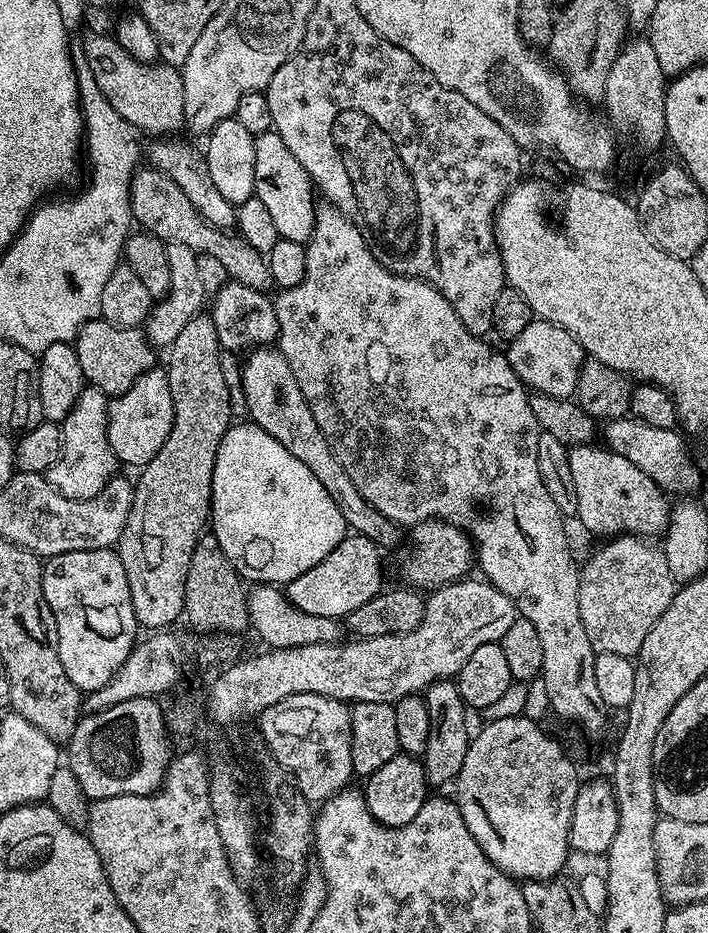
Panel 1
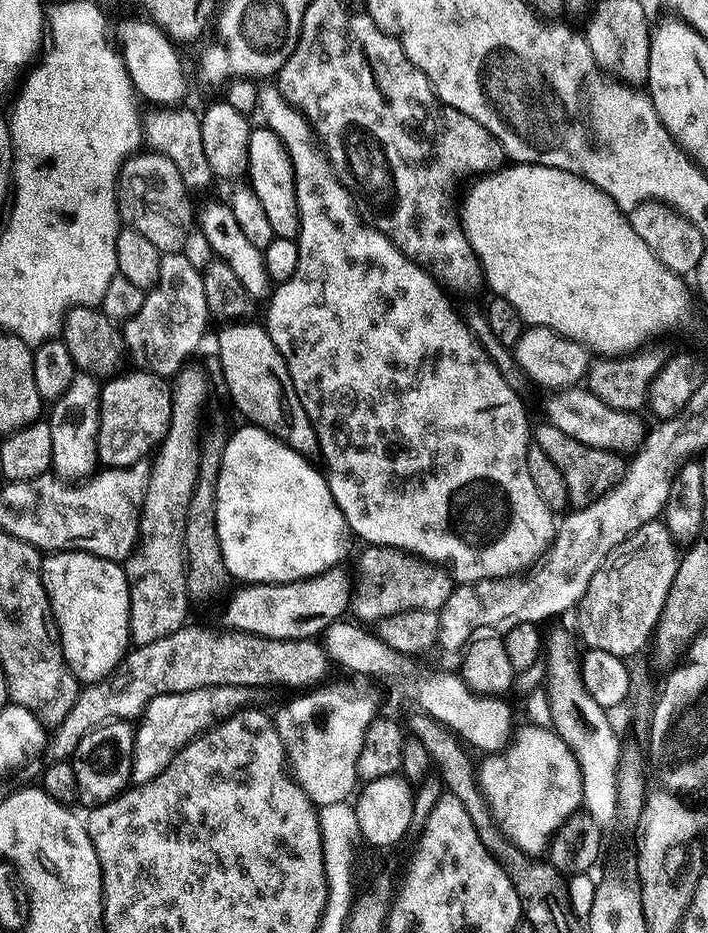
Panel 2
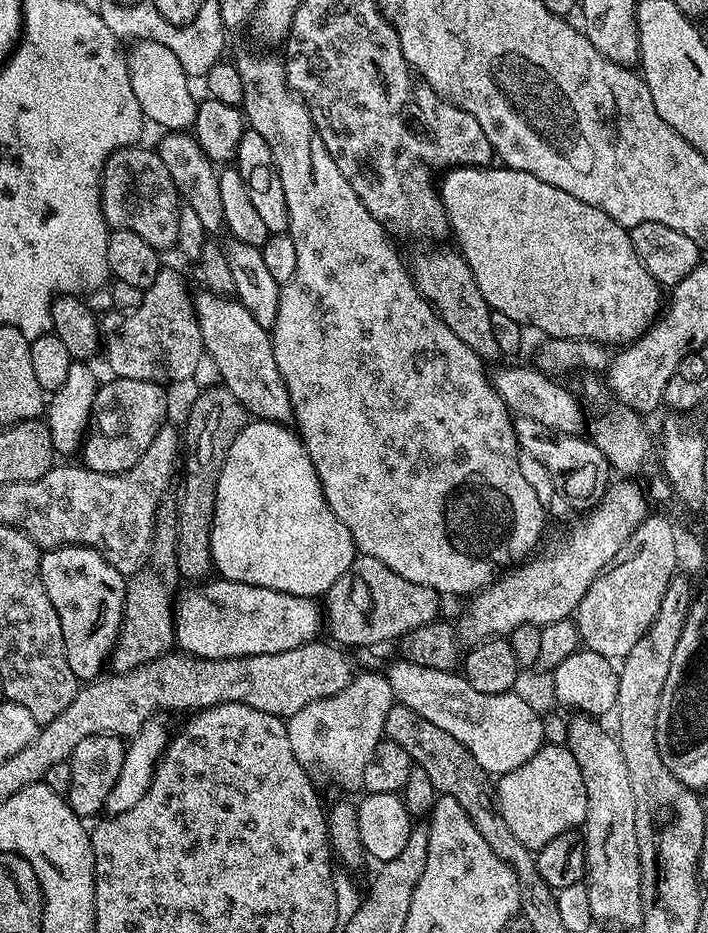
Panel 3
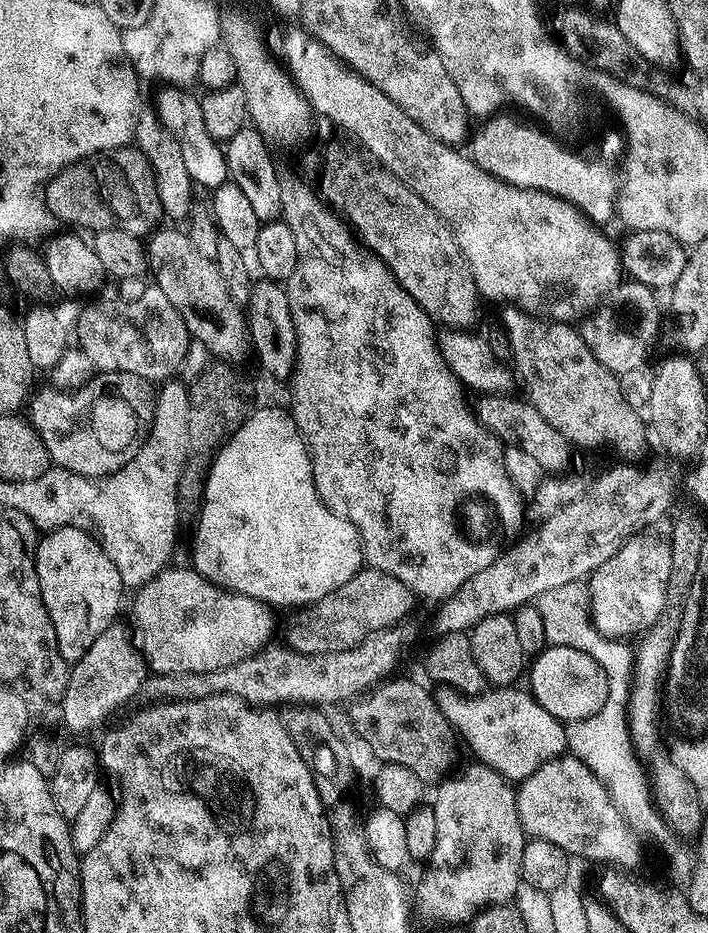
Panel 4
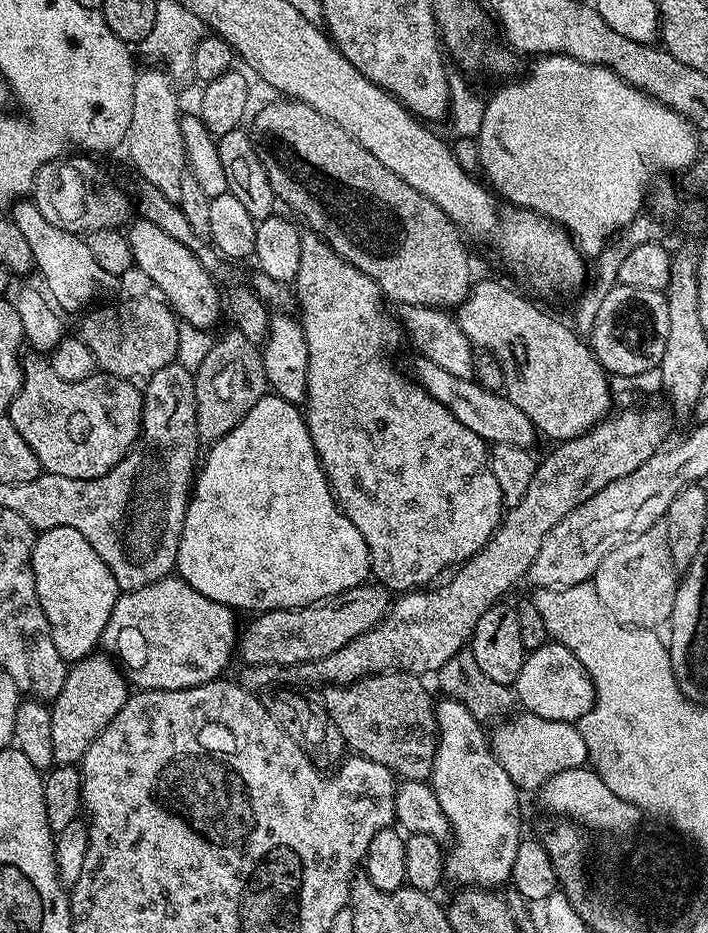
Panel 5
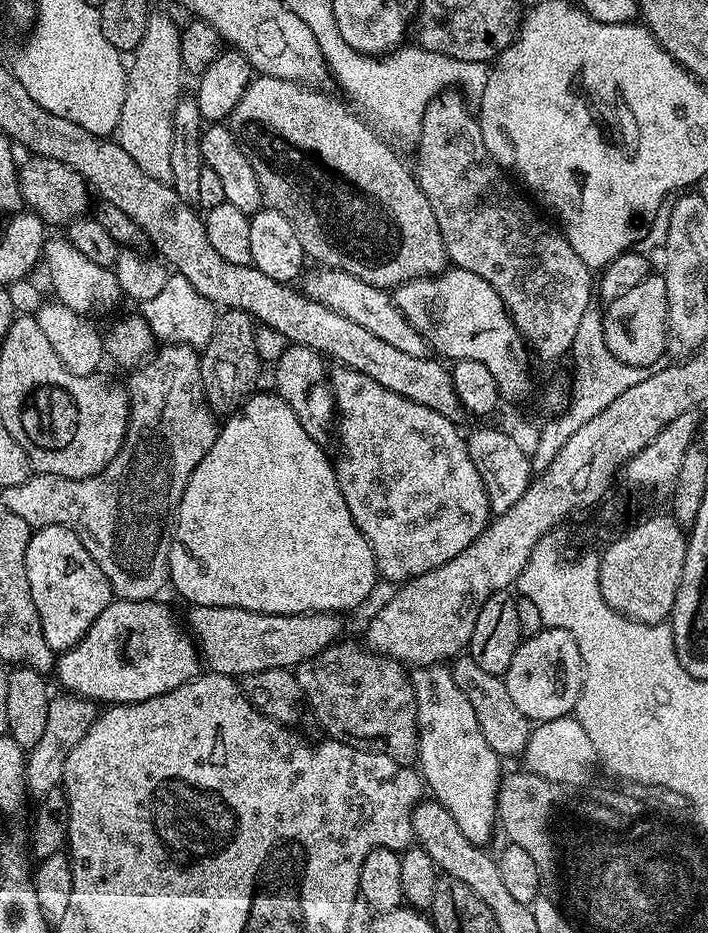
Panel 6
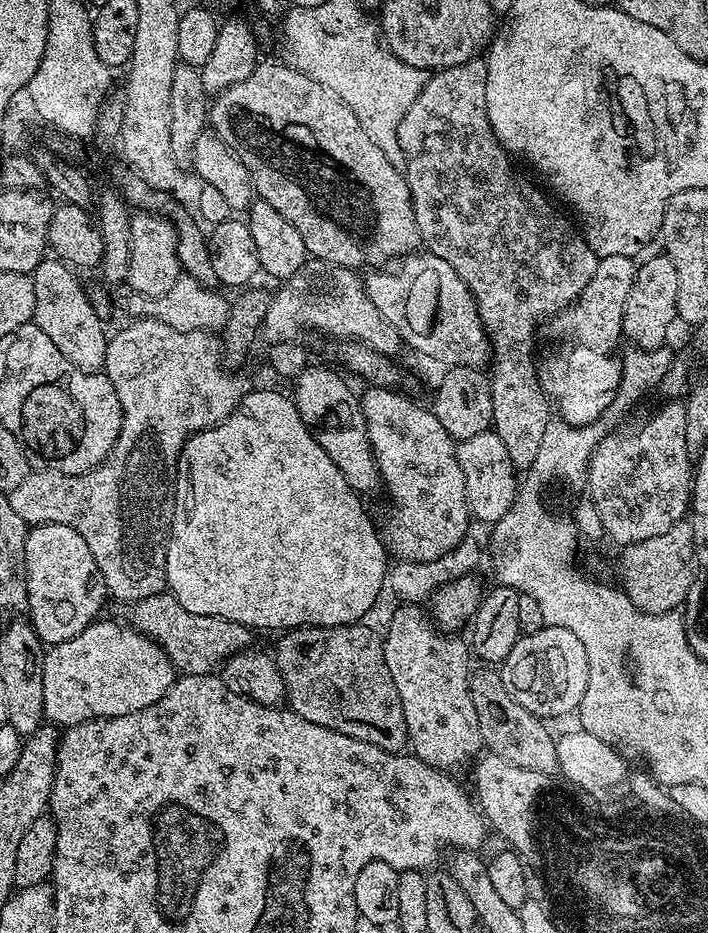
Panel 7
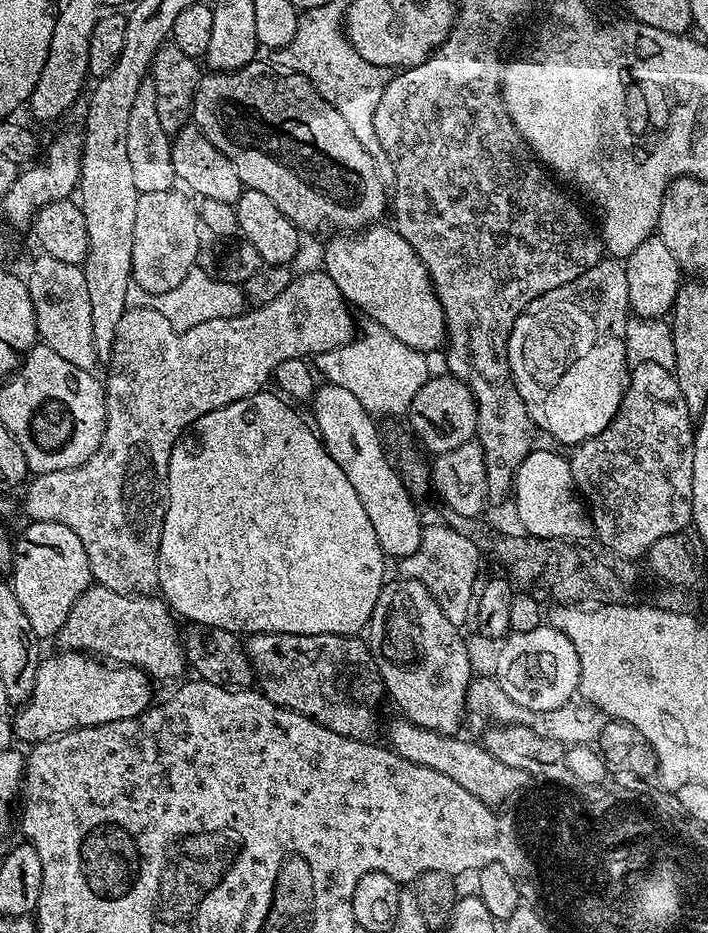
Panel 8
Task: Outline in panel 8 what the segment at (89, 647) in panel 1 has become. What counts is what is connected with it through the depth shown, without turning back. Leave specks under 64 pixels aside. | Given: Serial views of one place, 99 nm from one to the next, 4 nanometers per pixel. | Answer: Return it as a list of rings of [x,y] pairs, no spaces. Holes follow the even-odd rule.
[[[41,520],[27,526],[29,528],[14,540],[10,583],[34,634],[48,642],[51,636],[52,639],[59,637],[66,618],[70,618],[70,610],[74,610],[74,602],[92,587],[92,562],[74,530],[66,530],[66,526],[58,522]]]

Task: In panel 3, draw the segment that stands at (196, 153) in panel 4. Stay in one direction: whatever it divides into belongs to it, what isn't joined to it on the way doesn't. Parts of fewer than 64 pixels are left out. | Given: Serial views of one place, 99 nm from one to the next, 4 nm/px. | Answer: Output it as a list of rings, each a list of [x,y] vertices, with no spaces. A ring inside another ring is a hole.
[[[137,40],[131,48],[127,53],[130,86],[134,86],[134,98],[138,98],[138,106],[144,111],[145,121],[152,123],[153,120],[168,132],[191,129],[196,122],[198,100],[192,97],[190,77],[183,72],[179,58],[157,41]]]

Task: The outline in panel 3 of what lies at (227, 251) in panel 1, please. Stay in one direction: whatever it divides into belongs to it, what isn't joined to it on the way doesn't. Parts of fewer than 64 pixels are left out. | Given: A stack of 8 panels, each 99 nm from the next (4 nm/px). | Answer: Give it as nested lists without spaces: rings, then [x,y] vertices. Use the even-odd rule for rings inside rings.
[[[133,146],[131,148],[120,148],[104,164],[104,174],[100,178],[100,206],[104,211],[104,219],[109,225],[119,226],[138,234],[138,238],[150,244],[159,252],[173,249],[178,236],[178,214],[181,210],[179,192],[174,186],[173,179],[166,164],[157,151],[148,148]]]

